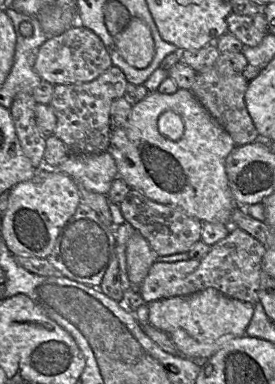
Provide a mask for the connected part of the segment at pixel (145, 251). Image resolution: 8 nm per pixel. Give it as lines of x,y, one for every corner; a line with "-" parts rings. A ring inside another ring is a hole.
136,231
127,241
126,264
128,278
134,288
139,288
151,266
156,262
156,253
147,240

